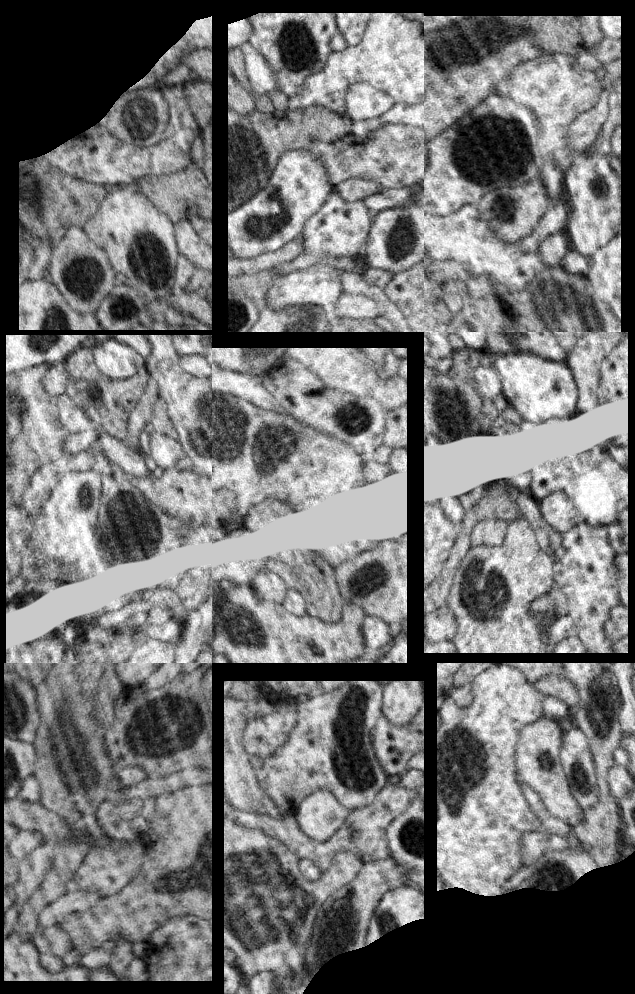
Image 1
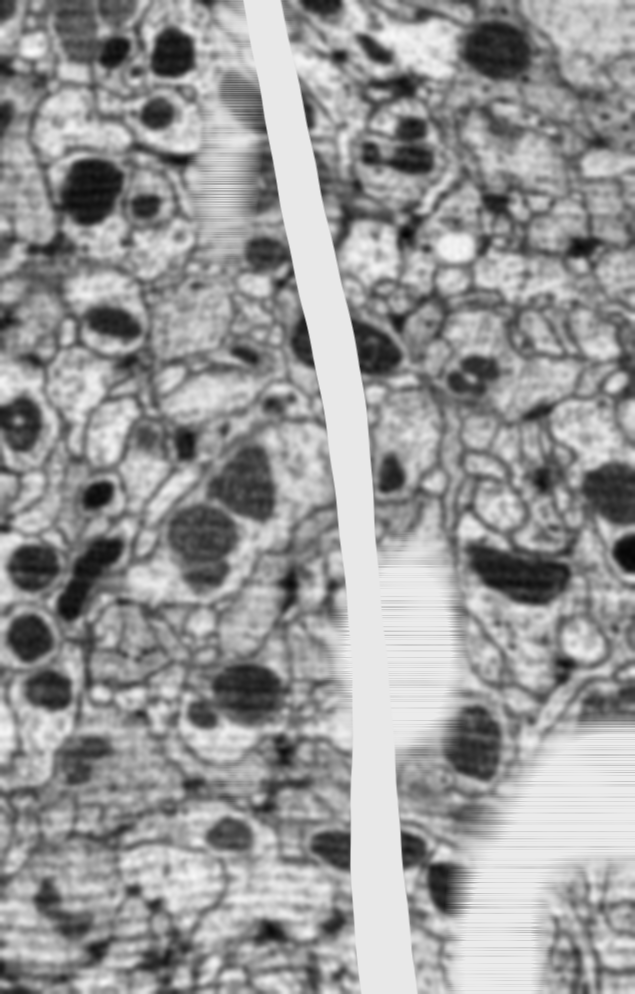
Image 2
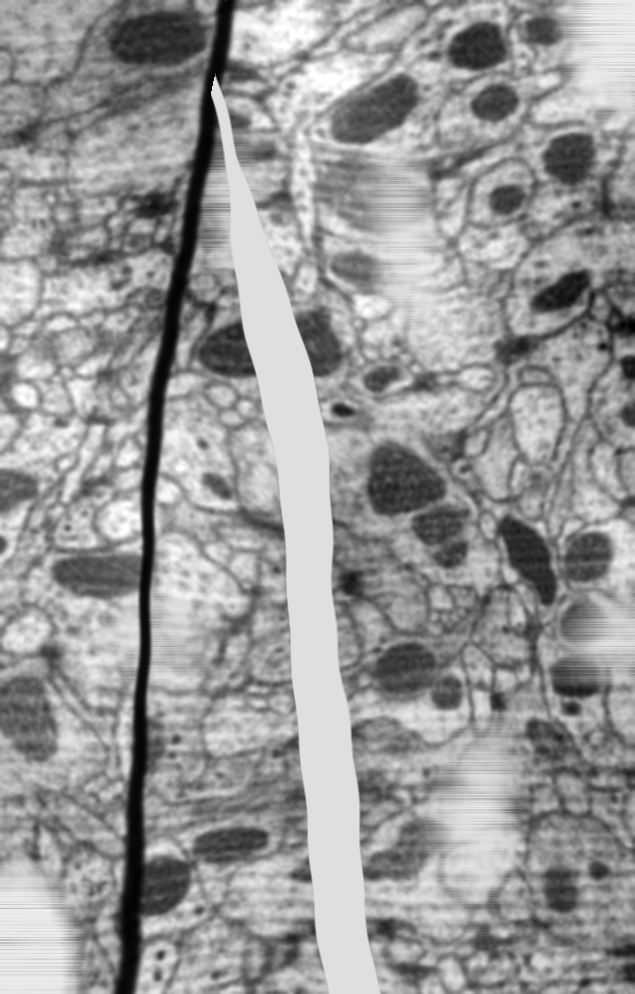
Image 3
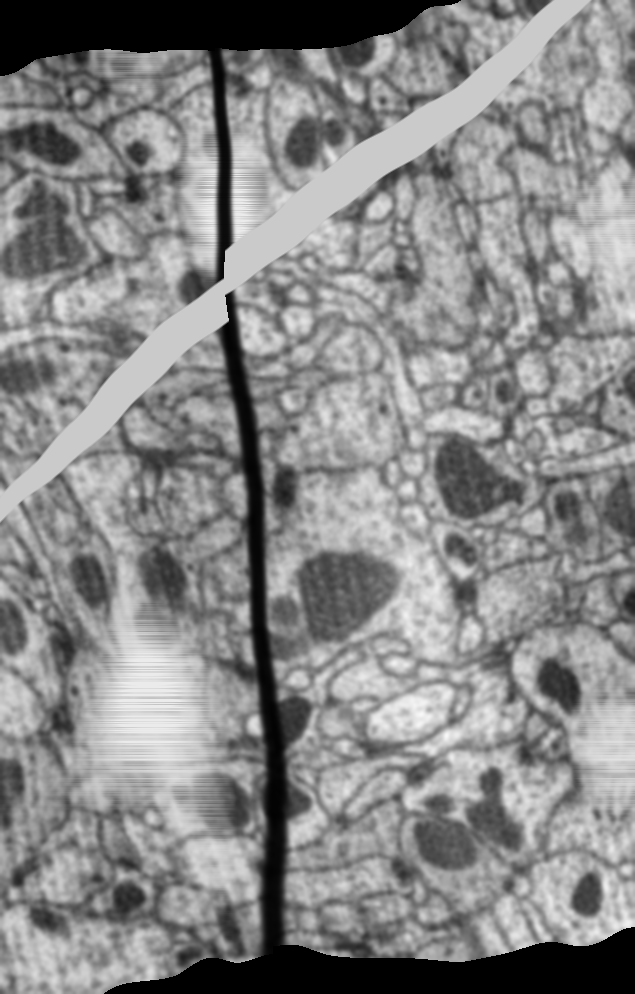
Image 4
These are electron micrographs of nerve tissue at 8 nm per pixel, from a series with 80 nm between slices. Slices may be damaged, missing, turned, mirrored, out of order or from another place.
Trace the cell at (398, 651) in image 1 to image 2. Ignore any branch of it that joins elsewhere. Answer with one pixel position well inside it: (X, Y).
(478, 463)

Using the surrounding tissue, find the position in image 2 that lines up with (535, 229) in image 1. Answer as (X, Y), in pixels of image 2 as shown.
(169, 183)

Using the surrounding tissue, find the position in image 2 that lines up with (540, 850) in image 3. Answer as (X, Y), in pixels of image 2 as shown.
(102, 869)

